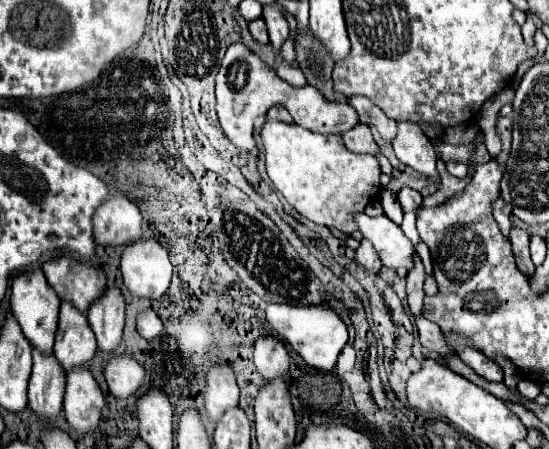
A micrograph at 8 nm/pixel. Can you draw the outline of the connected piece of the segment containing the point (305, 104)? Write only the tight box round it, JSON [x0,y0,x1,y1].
[216,43,356,151]

